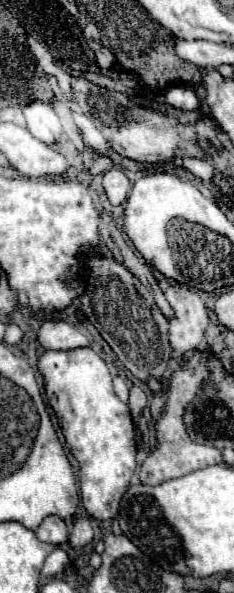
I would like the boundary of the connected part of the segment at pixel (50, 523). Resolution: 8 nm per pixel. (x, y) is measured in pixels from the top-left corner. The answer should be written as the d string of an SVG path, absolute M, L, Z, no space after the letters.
M46 517L42 525L36 529L36 537L50 545L62 545L68 539L68 527L60 517Z

